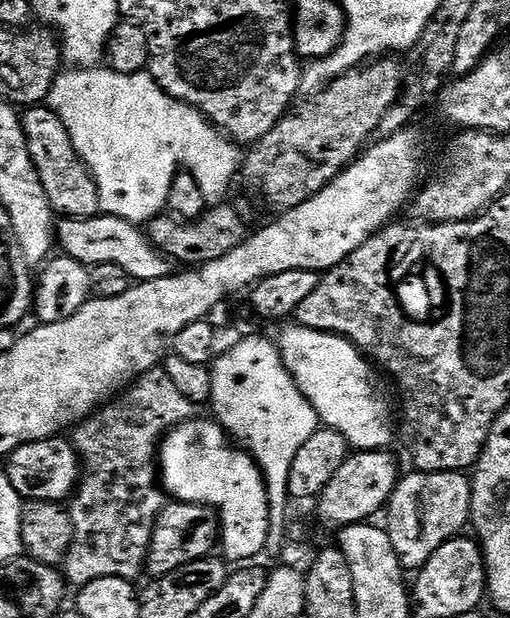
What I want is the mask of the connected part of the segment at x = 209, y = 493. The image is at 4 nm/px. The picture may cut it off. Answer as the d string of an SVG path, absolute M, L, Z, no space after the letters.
M189 418L185 420L184 423L178 424L177 427L165 433L159 444L159 480L164 491L172 499L173 496L177 499L174 501L185 506L204 506L216 513L219 517L219 544L220 547L225 547L223 556L226 561L245 560L241 562L249 562L252 561L249 560L252 556L262 555L266 551L265 544L268 541L269 530L269 496L265 478L257 461L248 451L240 447L232 448L229 442L231 443L230 437L216 419Z

